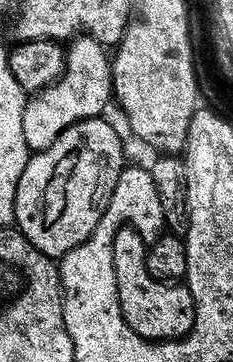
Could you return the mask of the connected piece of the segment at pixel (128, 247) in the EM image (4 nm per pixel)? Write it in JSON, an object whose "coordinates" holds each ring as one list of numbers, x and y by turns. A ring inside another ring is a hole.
{"coordinates":[[124,227,112,242,112,262,116,270,118,308,131,332,147,342,173,342,187,336,194,325,194,302,187,285,163,282,150,273,146,265,148,244,132,227]]}

